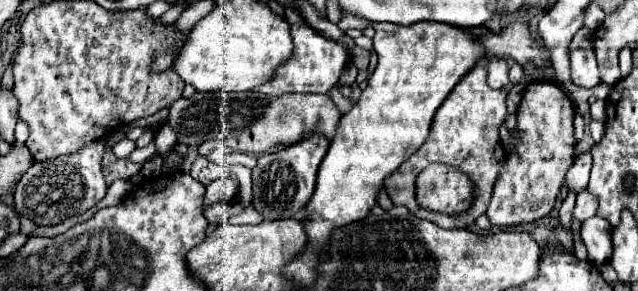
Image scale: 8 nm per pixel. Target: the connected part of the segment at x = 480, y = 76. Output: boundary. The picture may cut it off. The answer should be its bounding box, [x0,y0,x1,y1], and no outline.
[384,63,508,229]

